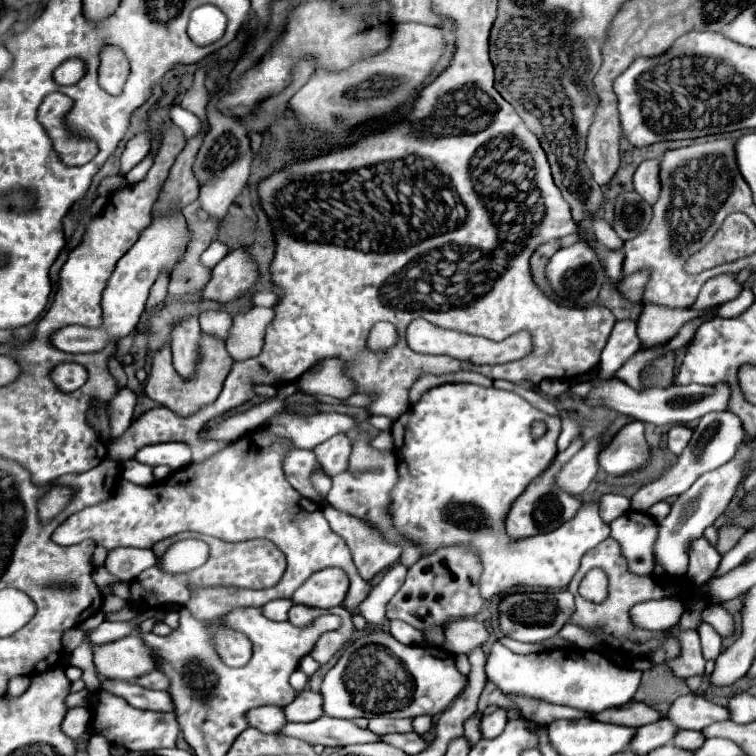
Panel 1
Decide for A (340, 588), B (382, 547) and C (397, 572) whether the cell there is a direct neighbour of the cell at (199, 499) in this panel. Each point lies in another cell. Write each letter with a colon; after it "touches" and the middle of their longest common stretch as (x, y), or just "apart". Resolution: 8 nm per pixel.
A: touches (323, 569)
B: touches (346, 545)
C: touches (365, 597)

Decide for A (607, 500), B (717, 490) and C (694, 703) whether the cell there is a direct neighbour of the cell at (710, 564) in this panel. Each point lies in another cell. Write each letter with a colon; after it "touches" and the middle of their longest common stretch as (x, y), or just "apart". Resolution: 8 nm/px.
A: apart
B: touches (688, 556)
C: apart

